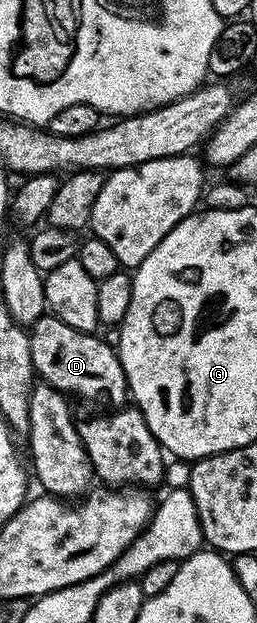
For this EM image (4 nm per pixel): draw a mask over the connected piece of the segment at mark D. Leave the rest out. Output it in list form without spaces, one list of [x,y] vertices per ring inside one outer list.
[[[42,315],[38,321],[33,322],[28,334],[33,372],[44,384],[55,387],[70,398],[82,397],[83,400],[90,401],[93,405],[101,405],[97,407],[104,407],[109,411],[122,408],[130,400],[127,375],[123,371],[123,363],[117,350],[110,342],[108,345],[103,338],[97,337],[96,332],[84,333],[75,327],[67,327],[67,323],[63,323],[58,317]]]

